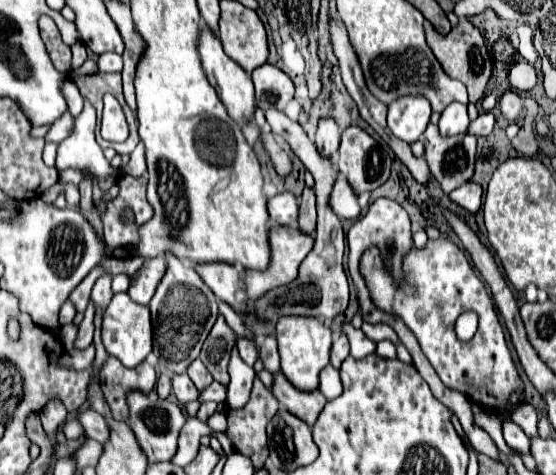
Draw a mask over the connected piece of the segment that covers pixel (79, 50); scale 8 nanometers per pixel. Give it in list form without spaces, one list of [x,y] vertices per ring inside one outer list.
[[[75,43],[71,51],[73,51],[73,69],[79,69],[87,61],[87,49],[83,43]]]

